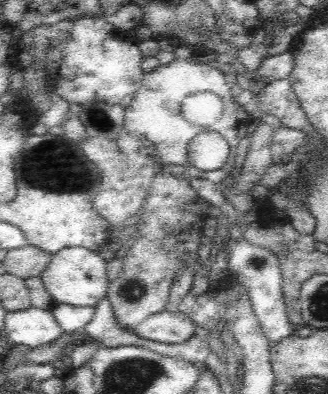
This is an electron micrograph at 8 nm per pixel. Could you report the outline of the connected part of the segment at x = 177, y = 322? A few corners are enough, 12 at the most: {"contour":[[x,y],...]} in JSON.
{"contour":[[178,310],[148,316],[133,330],[148,340],[180,344],[195,324]]}

